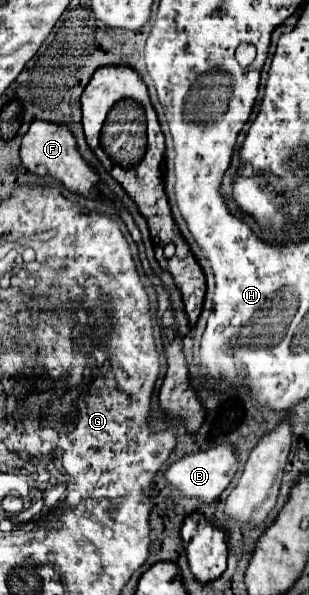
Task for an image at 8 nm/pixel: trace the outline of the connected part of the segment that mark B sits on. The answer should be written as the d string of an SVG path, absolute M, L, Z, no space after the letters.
M220 445L220 447L212 447L204 453L196 453L196 455L186 455L182 459L178 459L168 471L166 471L166 481L168 485L180 493L182 497L194 497L206 505L214 503L220 493L230 485L234 473L238 469L238 461L234 457L234 451L228 445Z

